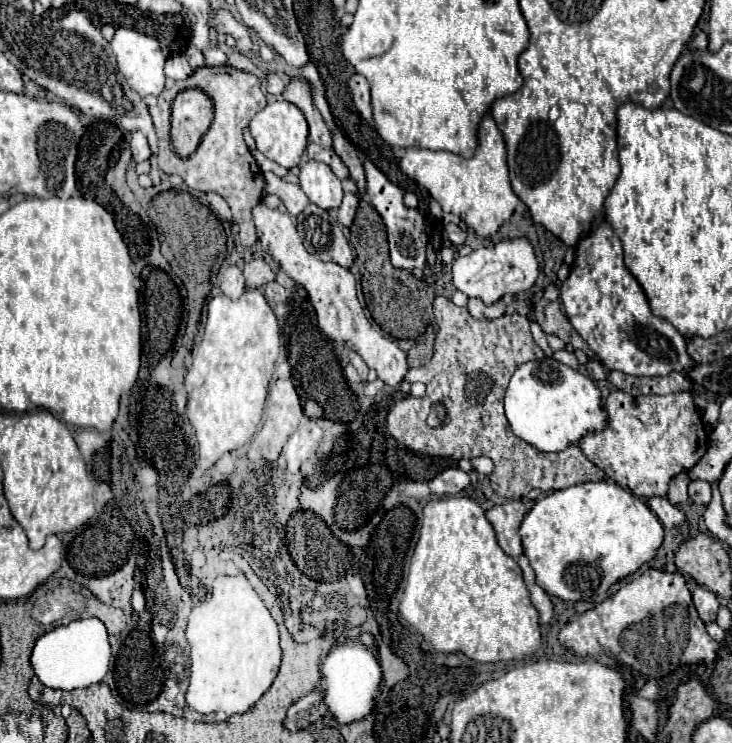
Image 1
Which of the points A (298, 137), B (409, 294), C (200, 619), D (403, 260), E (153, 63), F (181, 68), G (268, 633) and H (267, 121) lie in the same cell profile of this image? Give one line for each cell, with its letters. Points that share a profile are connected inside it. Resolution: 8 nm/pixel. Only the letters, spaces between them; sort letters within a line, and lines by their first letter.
A H
B
C G
D
E
F

